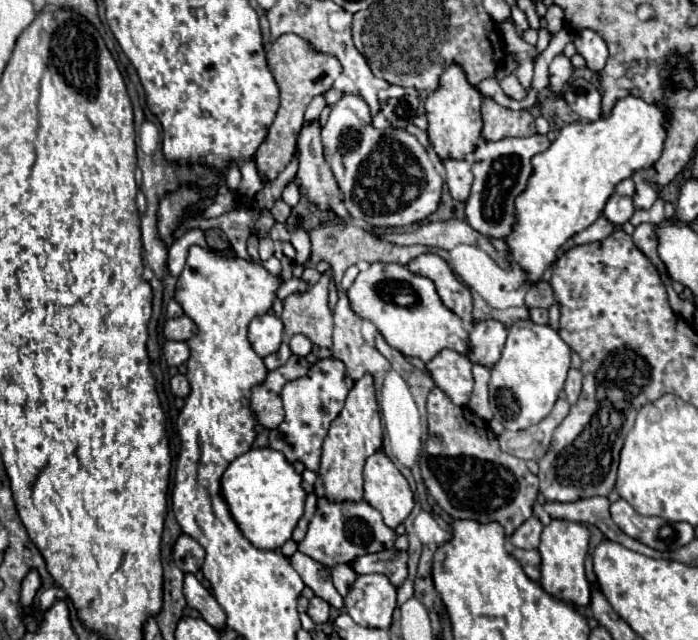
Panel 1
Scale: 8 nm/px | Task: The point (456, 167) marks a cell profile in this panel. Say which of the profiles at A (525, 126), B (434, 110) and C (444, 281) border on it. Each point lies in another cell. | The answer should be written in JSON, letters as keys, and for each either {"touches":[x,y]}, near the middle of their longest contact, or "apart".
{"A":"apart","B":{"touches":[456,158]},"C":"apart"}

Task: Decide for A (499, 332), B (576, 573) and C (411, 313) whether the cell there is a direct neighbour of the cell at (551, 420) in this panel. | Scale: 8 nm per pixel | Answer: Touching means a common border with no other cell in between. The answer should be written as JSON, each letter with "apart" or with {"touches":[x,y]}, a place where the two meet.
{"A":"apart","B":"apart","C":"apart"}

